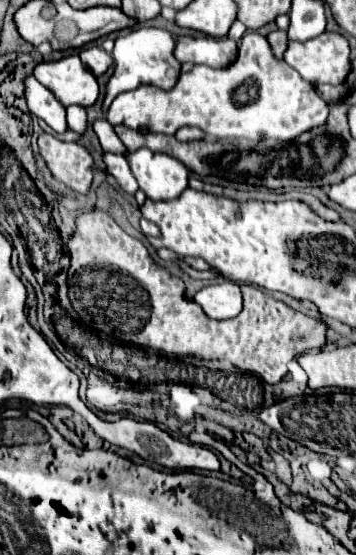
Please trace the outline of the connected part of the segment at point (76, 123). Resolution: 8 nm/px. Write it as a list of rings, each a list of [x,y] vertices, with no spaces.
[[[72,105],[66,109],[66,119],[68,127],[75,133],[83,135],[87,131],[88,121],[86,109],[79,105]]]

